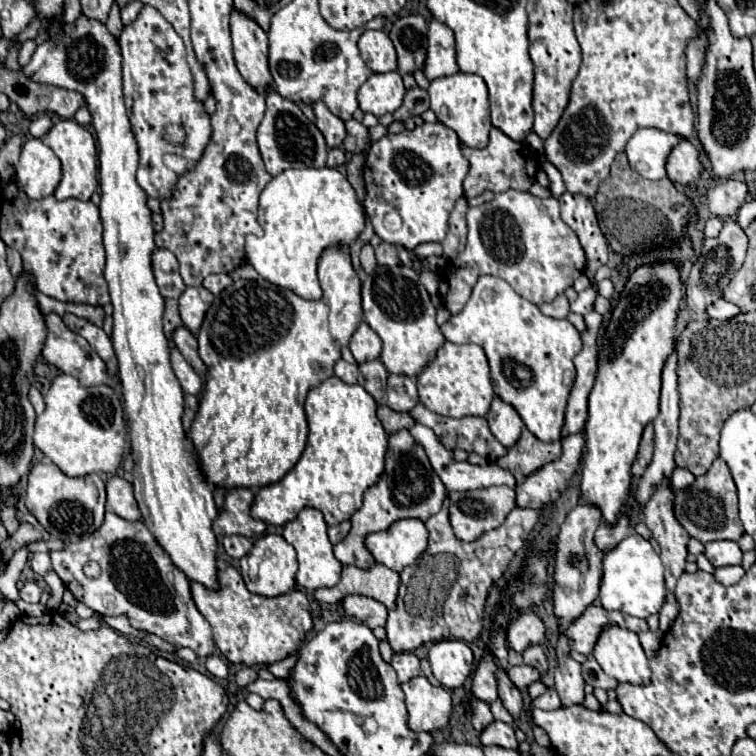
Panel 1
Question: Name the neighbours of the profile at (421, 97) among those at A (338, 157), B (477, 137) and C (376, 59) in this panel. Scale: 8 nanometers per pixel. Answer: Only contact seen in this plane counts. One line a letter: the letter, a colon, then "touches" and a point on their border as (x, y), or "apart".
A: apart
B: touches (429, 98)
C: apart

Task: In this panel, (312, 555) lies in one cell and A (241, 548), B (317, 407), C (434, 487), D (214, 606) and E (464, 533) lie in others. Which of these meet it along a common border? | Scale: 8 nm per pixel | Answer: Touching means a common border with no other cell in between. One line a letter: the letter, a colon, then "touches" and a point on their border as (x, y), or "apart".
A: apart
B: touches (312, 508)
C: touches (336, 557)
D: touches (302, 589)
E: apart

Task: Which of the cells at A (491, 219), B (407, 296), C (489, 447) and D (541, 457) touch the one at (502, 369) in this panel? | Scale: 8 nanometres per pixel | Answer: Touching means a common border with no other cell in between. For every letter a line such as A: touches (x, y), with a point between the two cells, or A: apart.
A: touches (506, 282)
B: touches (442, 332)
C: apart
D: touches (538, 437)

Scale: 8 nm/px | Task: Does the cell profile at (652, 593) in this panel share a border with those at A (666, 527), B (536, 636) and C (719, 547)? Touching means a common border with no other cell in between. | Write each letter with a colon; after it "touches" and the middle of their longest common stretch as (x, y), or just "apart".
A: touches (663, 575)
B: apart
C: apart

